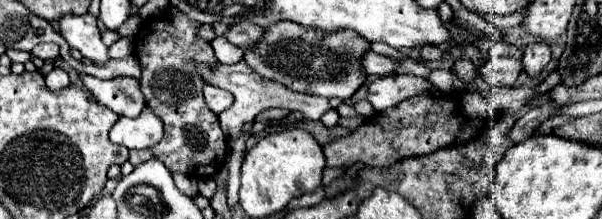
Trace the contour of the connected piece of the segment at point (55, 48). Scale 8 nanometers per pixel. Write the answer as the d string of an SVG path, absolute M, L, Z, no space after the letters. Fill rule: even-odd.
M41 43L31 53L35 57L43 59L43 61L53 61L55 57L59 57L59 45L55 45L55 43Z

